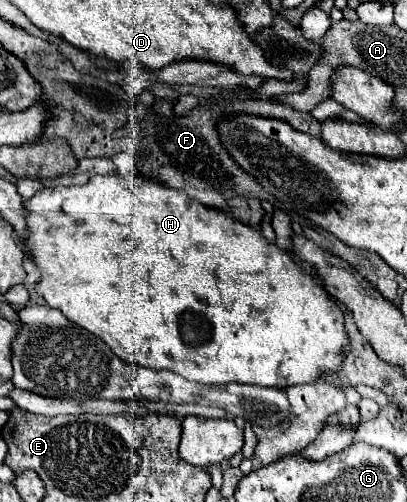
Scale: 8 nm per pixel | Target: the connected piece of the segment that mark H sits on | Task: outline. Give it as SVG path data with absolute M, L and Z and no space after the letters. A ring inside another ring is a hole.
M121 173L95 175L85 185L75 185L75 187L59 185L53 189L45 187L43 191L35 193L33 199L27 201L27 209L29 209L27 225L31 231L27 245L41 273L39 293L45 297L49 307L61 309L63 315L67 315L67 319L95 333L121 359L133 361L149 369L167 369L201 385L243 383L243 385L261 385L261 387L279 387L279 389L287 389L291 385L301 385L301 383L315 383L325 373L337 373L345 359L349 337L343 325L343 309L337 305L333 297L329 297L325 287L309 271L305 271L289 251L279 249L275 243L269 243L259 233L259 229L233 219L225 211L207 207L187 197L183 191L159 185L139 175L129 175L129 177Z

